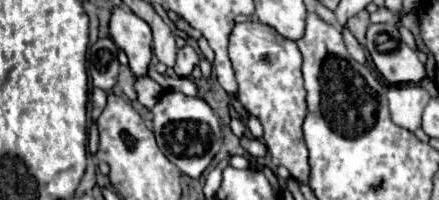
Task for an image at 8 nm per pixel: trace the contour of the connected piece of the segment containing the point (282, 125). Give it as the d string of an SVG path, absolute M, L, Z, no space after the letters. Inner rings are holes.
M247 20L243 24L235 24L231 32L229 58L239 84L237 98L243 108L263 124L263 138L269 154L273 156L273 164L285 166L295 180L307 182L309 152L301 130L305 118L305 88L301 76L301 52L297 44L267 24ZM271 60L275 60L277 66L269 66Z

